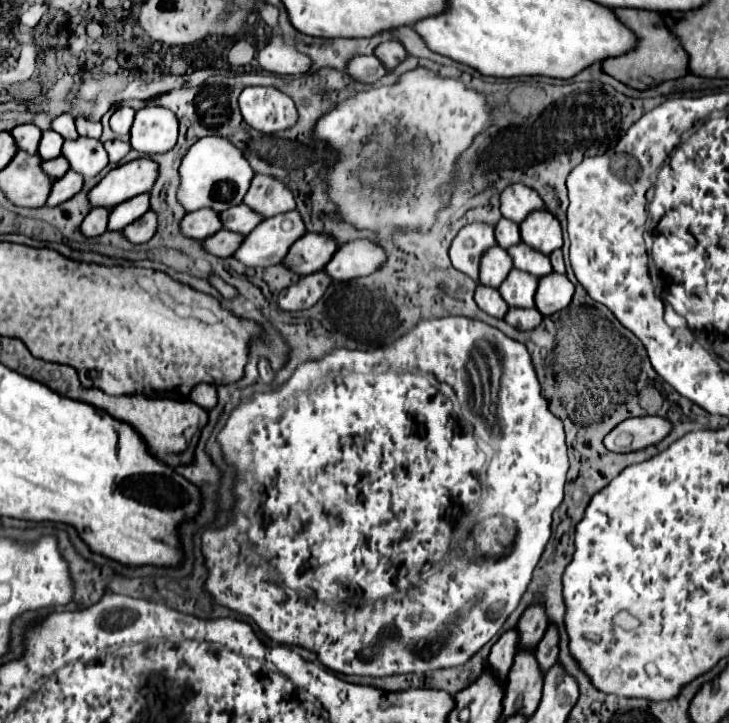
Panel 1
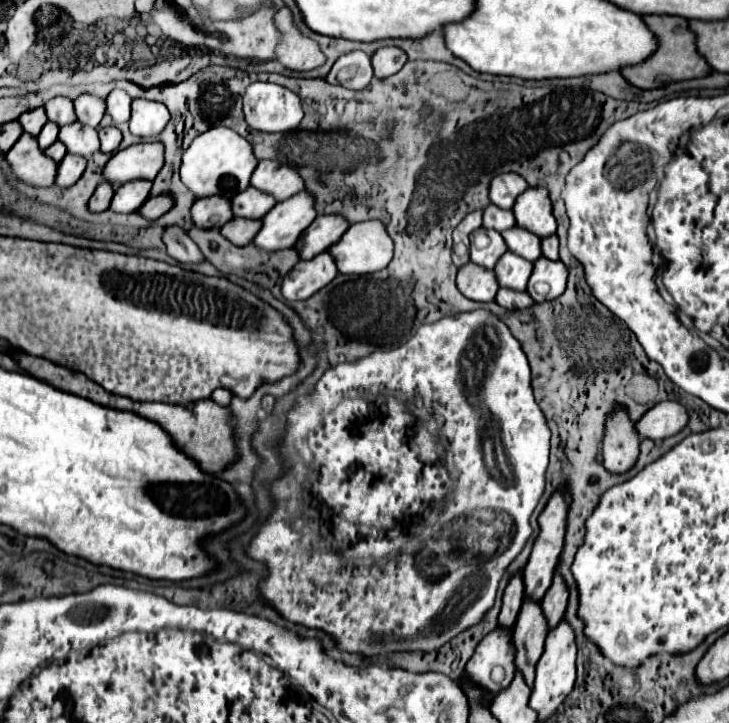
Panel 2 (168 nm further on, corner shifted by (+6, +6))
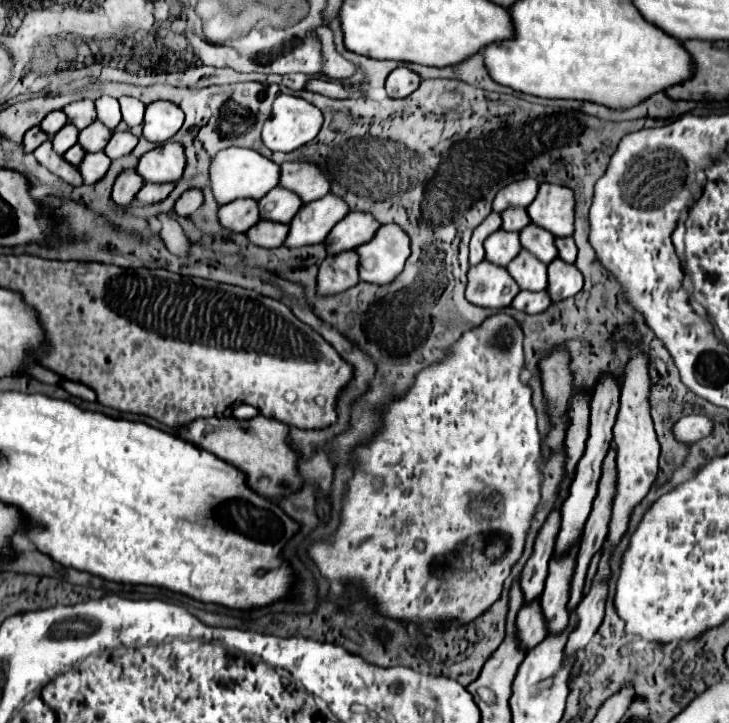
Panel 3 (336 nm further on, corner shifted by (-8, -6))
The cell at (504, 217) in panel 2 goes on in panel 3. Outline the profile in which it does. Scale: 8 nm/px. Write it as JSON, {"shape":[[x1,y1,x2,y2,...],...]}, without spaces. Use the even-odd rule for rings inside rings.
{"shape":[[507,208,503,214,503,230,513,230,513,232,521,232,531,220,527,216,527,210,525,208]]}

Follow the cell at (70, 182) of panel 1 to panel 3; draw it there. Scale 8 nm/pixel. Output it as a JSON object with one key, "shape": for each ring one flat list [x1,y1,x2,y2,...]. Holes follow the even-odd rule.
{"shape":[[105,152,85,154,83,162,79,164,79,172,81,172,85,184,95,184,95,182,99,182,99,180,105,176,105,172,109,170,109,164,111,164,111,160,107,158]]}

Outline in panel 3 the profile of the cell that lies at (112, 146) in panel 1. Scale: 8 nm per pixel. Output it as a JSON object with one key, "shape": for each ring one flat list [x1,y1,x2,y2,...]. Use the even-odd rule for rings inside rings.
{"shape":[[115,130,113,136,111,136,111,140,109,140,109,144,105,146,105,154,111,160,121,158,121,156,133,152,133,148,137,146,137,142,139,142,139,138,135,134,131,134,131,132,117,132]]}

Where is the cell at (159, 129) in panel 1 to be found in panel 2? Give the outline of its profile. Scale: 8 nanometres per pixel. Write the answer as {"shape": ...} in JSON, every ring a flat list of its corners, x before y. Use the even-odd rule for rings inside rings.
{"shape":[[133,100,129,130,139,138,155,138,163,132,169,118,171,116,165,104,151,100]]}

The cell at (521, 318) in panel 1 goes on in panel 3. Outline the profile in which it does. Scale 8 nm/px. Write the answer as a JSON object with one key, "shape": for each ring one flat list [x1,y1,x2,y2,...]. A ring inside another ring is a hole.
{"shape":[[521,290,515,300,513,300,513,308,517,310,523,310,527,314,539,314,543,312,545,308,549,308,551,304,551,298,547,294,547,290,541,290,541,292,529,292,529,290]]}

